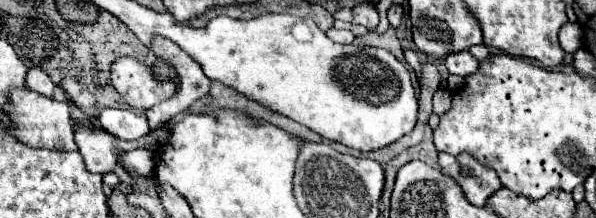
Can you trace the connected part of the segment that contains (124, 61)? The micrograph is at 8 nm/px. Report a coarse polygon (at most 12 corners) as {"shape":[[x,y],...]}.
{"shape":[[130,56],[112,64],[110,82],[128,106],[150,110],[176,94]]}

